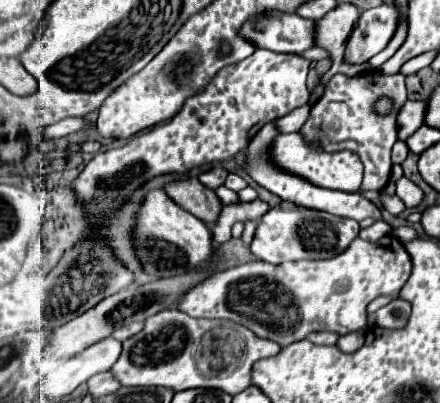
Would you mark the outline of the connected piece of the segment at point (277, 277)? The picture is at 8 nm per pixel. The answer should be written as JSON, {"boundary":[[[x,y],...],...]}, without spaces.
{"boundary":[[[356,238],[344,250],[344,254],[338,254],[330,260],[298,260],[298,262],[284,262],[278,266],[266,262],[250,262],[216,272],[202,284],[198,284],[194,290],[190,290],[182,298],[178,308],[194,318],[220,318],[244,324],[258,338],[278,342],[282,348],[286,348],[292,342],[304,340],[310,332],[330,330],[336,334],[348,334],[366,328],[366,306],[374,298],[384,294],[396,298],[398,290],[406,284],[410,270],[412,270],[410,256],[396,238],[392,238],[392,246],[388,244],[388,248],[378,242],[366,242],[362,238]]]}

